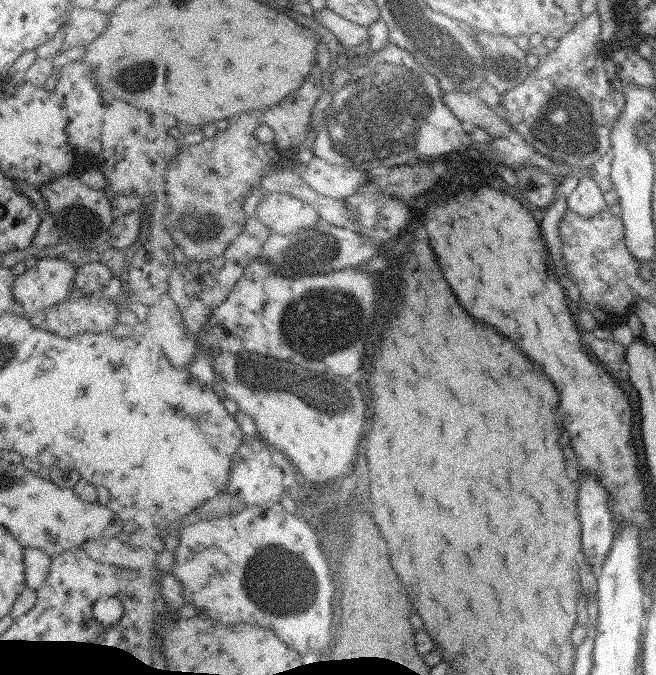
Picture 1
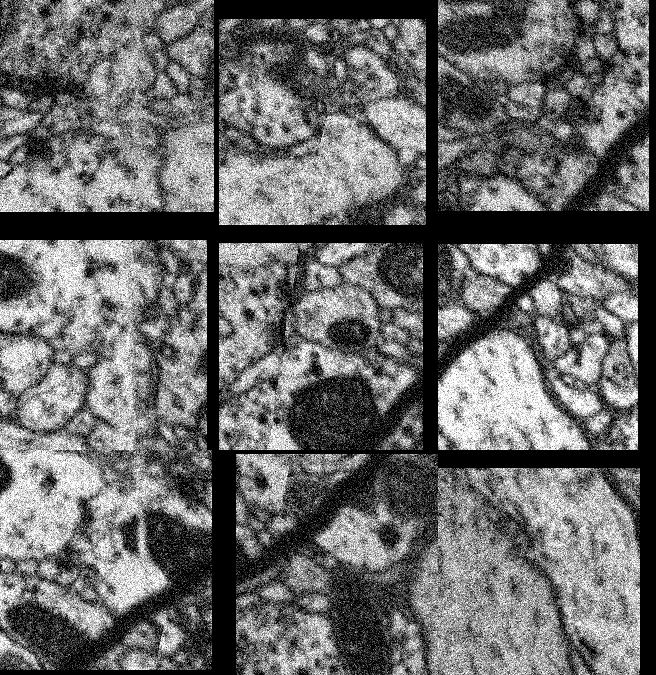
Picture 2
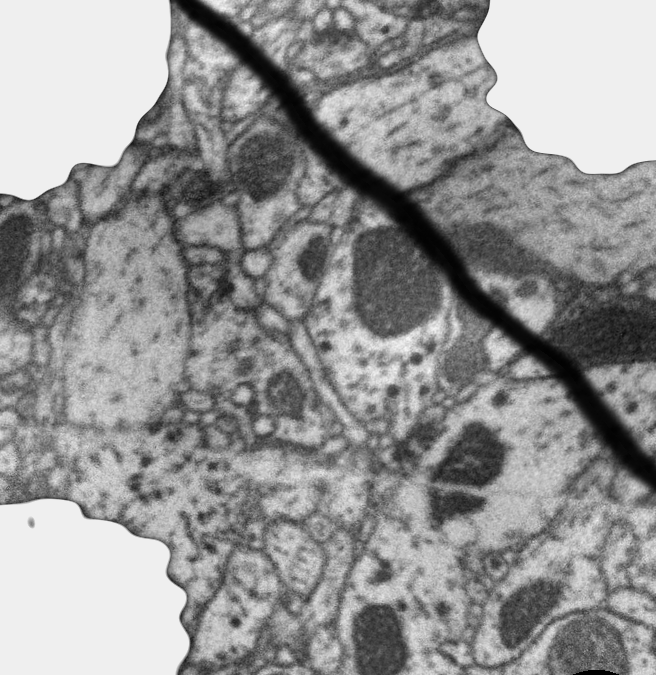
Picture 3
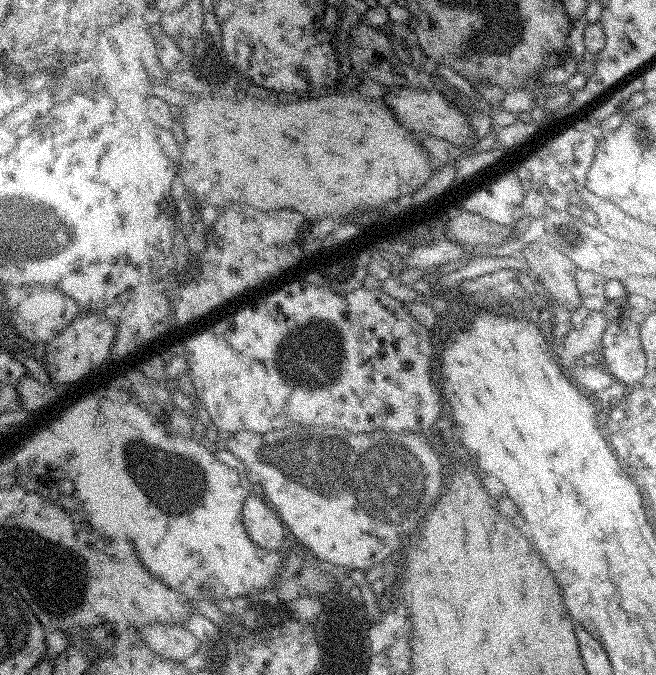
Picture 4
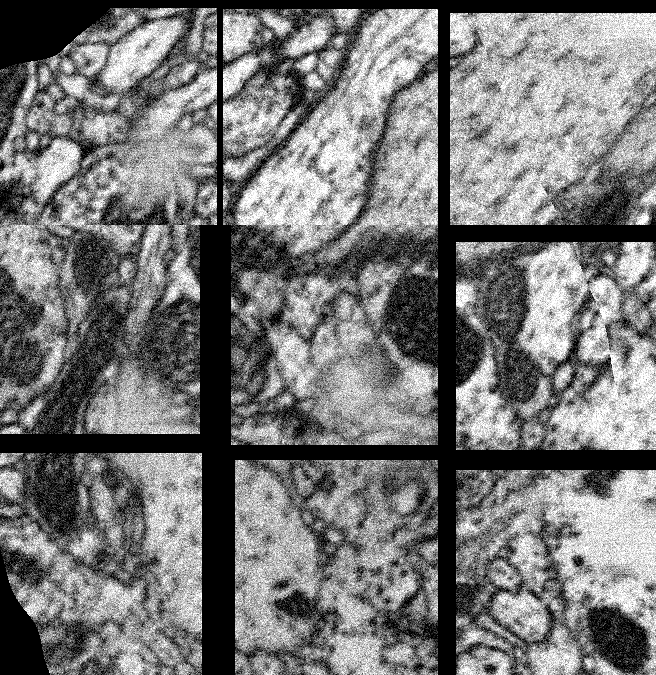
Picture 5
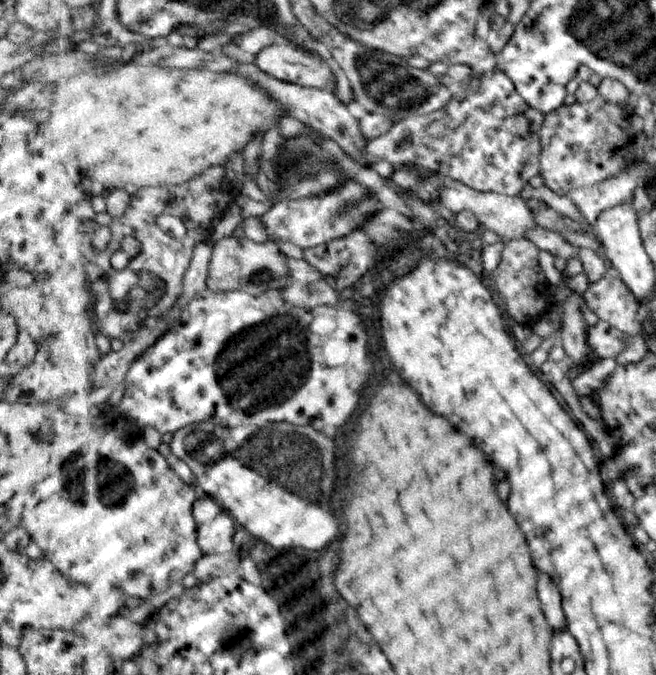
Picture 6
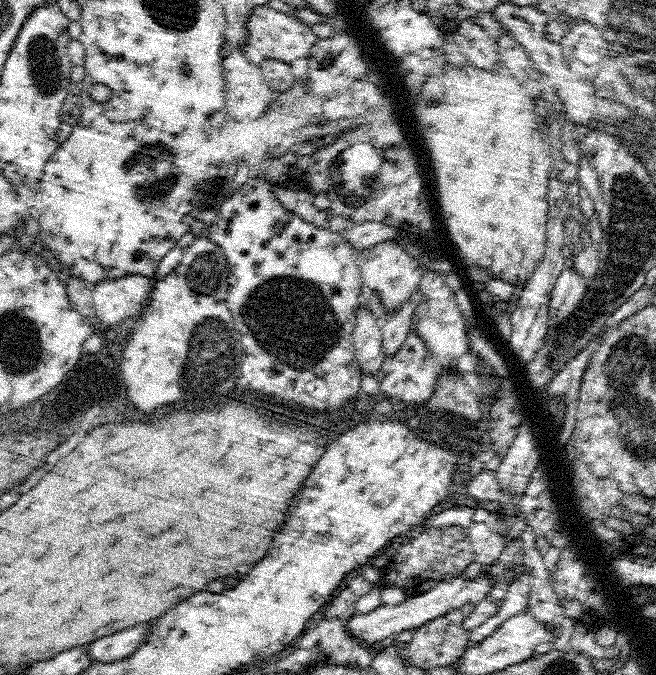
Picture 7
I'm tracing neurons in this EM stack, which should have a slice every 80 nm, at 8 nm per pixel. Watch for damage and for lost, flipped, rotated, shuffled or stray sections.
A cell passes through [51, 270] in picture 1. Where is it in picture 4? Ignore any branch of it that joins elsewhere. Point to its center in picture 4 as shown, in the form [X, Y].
[85, 344]

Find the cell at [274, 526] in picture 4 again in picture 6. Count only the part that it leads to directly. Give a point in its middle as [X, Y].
[216, 530]

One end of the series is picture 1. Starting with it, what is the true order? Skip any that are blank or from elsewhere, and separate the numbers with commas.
1, 5, 7, 6, 3, 2, 4

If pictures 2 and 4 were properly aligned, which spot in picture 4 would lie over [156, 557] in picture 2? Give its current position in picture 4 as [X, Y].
[130, 481]

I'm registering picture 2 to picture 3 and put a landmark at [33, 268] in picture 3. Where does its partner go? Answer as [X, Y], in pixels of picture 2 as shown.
[285, 103]

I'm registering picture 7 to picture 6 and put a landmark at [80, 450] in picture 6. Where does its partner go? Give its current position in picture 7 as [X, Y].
[179, 158]

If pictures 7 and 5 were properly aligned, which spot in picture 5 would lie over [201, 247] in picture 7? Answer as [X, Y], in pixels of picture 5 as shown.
[531, 400]

